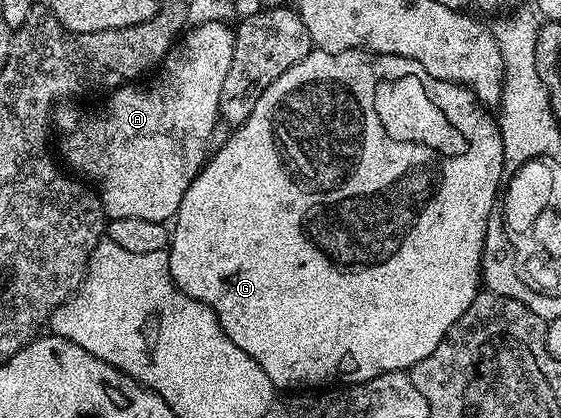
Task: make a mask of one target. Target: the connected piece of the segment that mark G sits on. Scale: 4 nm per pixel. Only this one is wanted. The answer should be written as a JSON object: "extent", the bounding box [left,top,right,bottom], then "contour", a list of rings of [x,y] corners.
{"extent":[168,48,502,390],"contour":[[[350,48],[346,52],[320,52],[312,50],[292,70],[284,70],[264,94],[260,94],[260,102],[256,102],[256,110],[252,110],[243,124],[237,125],[231,131],[228,142],[220,146],[220,150],[213,153],[198,172],[198,177],[188,186],[184,194],[184,202],[180,202],[177,214],[172,221],[172,231],[170,233],[170,243],[168,251],[170,253],[170,272],[176,282],[176,286],[186,296],[191,296],[193,300],[199,300],[201,304],[206,304],[216,314],[224,334],[244,354],[248,354],[268,374],[268,378],[274,383],[278,390],[318,390],[323,386],[345,386],[347,384],[359,384],[365,380],[376,378],[380,374],[389,372],[406,372],[413,368],[416,362],[428,358],[436,346],[440,346],[442,339],[448,334],[448,330],[457,320],[462,317],[464,310],[472,306],[472,302],[478,297],[480,291],[480,277],[482,274],[482,251],[484,250],[484,238],[488,230],[488,218],[492,215],[494,204],[500,195],[500,185],[502,178],[502,132],[498,128],[498,121],[492,115],[489,116],[487,109],[479,104],[477,98],[469,88],[463,84],[453,84],[440,78],[432,78],[424,66],[420,66],[418,60],[404,58],[403,56],[393,56],[392,54],[380,54],[379,52],[368,52],[360,48]]]}

